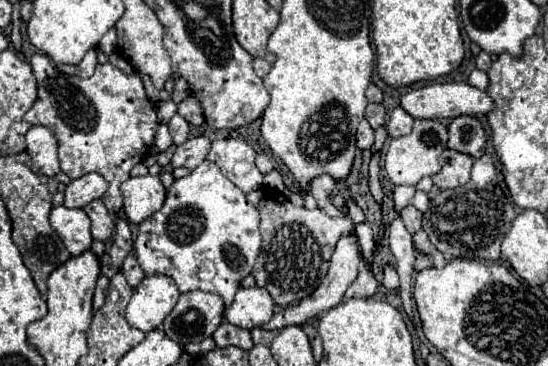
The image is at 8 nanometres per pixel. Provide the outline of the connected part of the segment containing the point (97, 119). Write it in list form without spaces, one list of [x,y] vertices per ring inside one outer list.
[[[34,53],[30,65],[38,81],[38,99],[24,115],[24,121],[48,127],[56,135],[60,143],[60,167],[70,179],[92,171],[100,173],[108,181],[104,205],[108,213],[118,215],[124,201],[120,185],[130,177],[130,169],[144,161],[158,129],[154,103],[146,97],[140,77],[136,73],[126,75],[110,61],[98,63],[94,75],[86,79],[66,75],[44,53]]]

